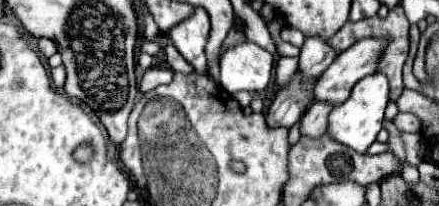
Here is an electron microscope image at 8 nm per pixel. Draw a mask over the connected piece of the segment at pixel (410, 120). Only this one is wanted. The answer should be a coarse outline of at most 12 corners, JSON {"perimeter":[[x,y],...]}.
{"perimeter":[[398,114],[396,126],[402,132],[422,132],[420,118],[414,114]]}

